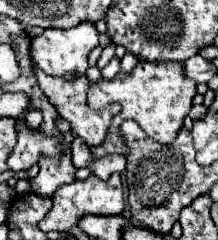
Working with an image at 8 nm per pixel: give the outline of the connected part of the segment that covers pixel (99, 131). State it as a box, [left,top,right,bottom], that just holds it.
[35,69,119,147]

